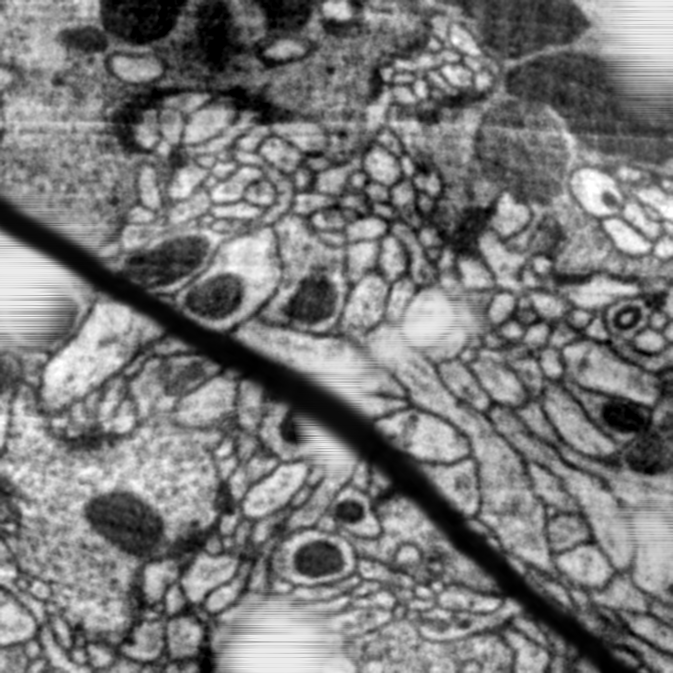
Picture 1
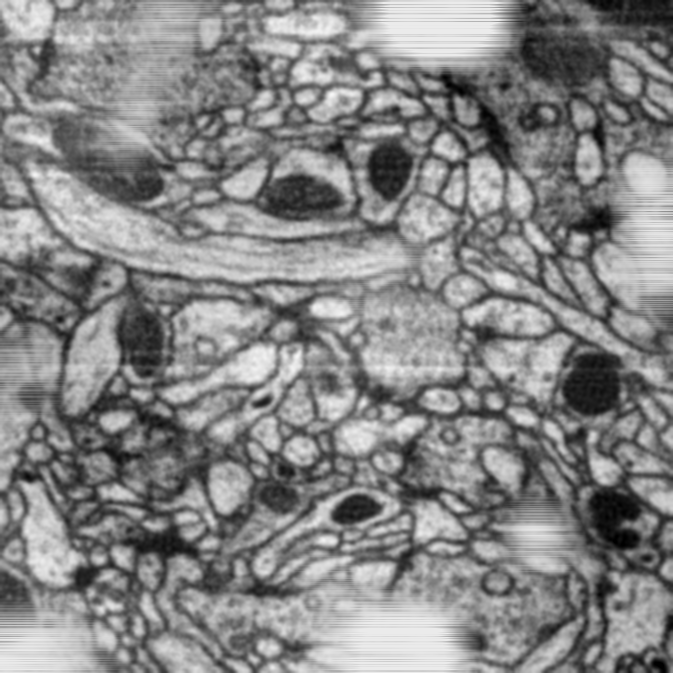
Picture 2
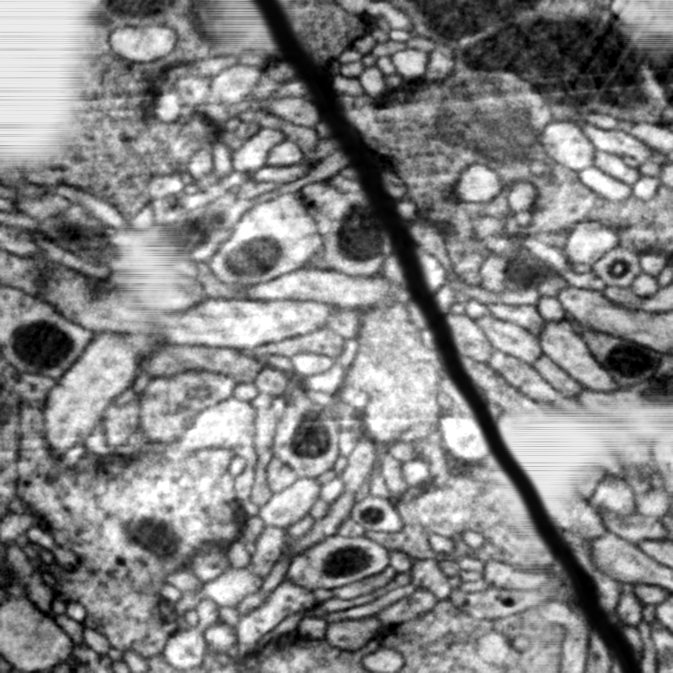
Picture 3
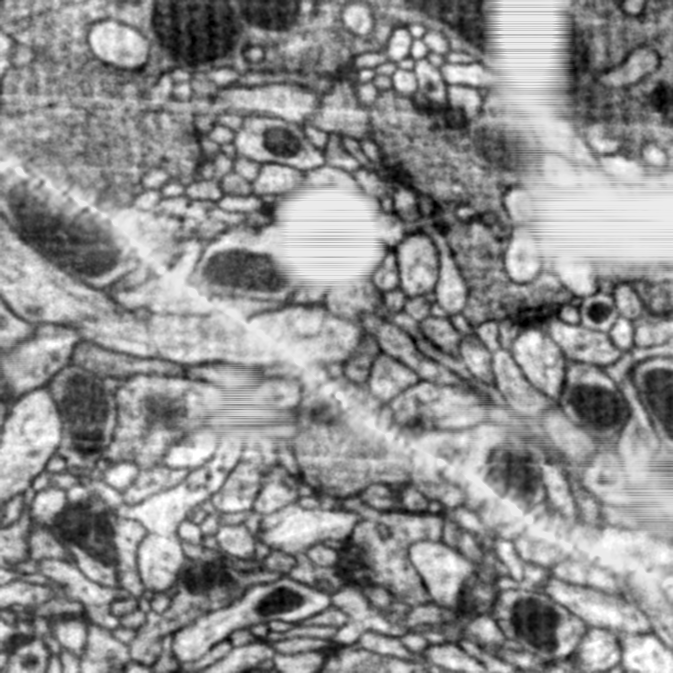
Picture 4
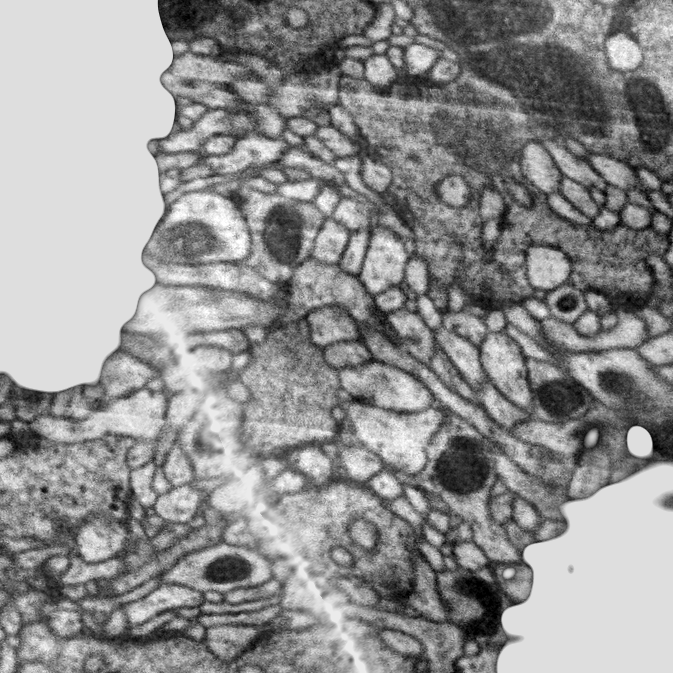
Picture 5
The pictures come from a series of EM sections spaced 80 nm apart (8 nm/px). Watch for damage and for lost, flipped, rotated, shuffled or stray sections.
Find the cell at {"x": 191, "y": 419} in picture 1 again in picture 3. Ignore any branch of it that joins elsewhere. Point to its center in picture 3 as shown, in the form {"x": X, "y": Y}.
{"x": 230, "y": 423}

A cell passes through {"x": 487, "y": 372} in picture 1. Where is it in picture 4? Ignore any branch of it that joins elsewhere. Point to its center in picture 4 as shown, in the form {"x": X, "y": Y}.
{"x": 521, "y": 397}

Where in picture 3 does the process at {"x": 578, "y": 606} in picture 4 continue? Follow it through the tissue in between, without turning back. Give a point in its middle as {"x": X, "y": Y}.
{"x": 621, "y": 559}

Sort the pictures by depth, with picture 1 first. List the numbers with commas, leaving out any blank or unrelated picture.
1, 3, 5, 2, 4

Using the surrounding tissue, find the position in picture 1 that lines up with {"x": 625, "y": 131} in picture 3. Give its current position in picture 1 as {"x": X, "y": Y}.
{"x": 648, "y": 182}

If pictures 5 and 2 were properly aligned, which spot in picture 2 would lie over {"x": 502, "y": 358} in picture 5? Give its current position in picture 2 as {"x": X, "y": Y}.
{"x": 617, "y": 272}

